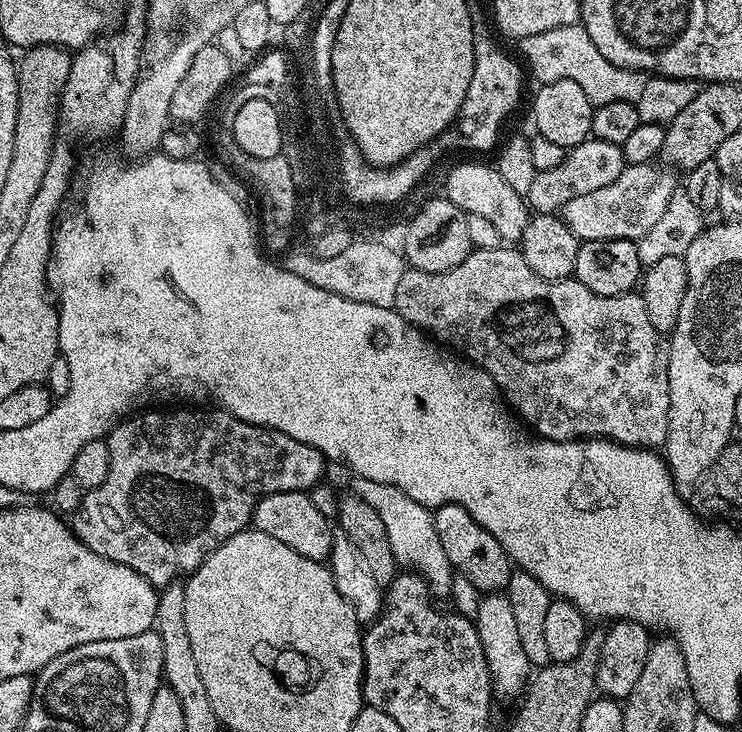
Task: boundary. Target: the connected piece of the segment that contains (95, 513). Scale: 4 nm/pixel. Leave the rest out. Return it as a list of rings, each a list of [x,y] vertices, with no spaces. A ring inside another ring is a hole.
[[[180,406],[177,412],[144,412],[141,416],[129,415],[120,421],[106,439],[110,446],[110,474],[102,486],[87,489],[84,500],[78,506],[71,517],[70,527],[76,536],[90,550],[105,556],[107,560],[117,560],[119,564],[130,566],[142,578],[152,583],[153,588],[163,590],[177,578],[185,574],[195,572],[197,566],[206,559],[218,546],[222,546],[234,534],[245,531],[252,523],[252,515],[262,498],[266,494],[275,492],[308,492],[325,479],[324,467],[326,461],[321,452],[314,446],[306,446],[306,442],[298,442],[298,438],[290,438],[290,434],[282,434],[273,428],[263,428],[250,422],[242,422],[231,412],[225,412],[223,408],[209,407],[209,412],[195,412],[195,407]]]

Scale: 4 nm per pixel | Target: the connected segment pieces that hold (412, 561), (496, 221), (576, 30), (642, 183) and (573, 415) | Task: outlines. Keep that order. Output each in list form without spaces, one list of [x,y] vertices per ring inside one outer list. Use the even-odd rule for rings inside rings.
[[[356,476],[353,481],[351,491],[362,498],[362,502],[367,502],[378,514],[378,518],[382,518],[397,565],[418,573],[428,583],[429,593],[433,597],[446,595],[452,588],[454,569],[450,558],[446,558],[446,550],[442,550],[438,530],[434,530],[432,512],[414,502],[410,494],[398,490],[398,486],[386,486],[386,482],[370,482],[370,478],[361,476]]]
[[[468,162],[450,169],[448,177],[444,180],[443,195],[466,214],[479,214],[482,218],[489,219],[497,227],[503,241],[519,241],[522,231],[528,224],[530,210],[525,197],[513,190],[493,165]]]
[[[579,23],[571,24],[570,26],[562,26],[558,30],[546,30],[543,34],[530,34],[530,38],[519,41],[518,48],[520,52],[524,55],[523,63],[526,65],[528,63],[527,71],[530,73],[532,71],[532,76],[536,79],[536,82],[540,84],[549,84],[555,80],[569,80],[570,82],[578,82],[578,86],[582,86],[582,91],[585,92],[586,98],[590,98],[590,102],[595,106],[597,104],[605,104],[606,102],[618,102],[619,100],[631,100],[635,101],[642,94],[642,90],[646,87],[646,82],[648,81],[648,76],[642,72],[636,72],[632,68],[623,68],[622,66],[614,66],[614,62],[610,62],[606,58],[602,58],[602,54],[598,51],[598,46],[594,46],[594,42],[590,42],[590,34],[586,34],[586,30]]]
[[[659,163],[629,164],[624,167],[622,174],[610,182],[610,186],[602,186],[602,190],[594,190],[591,194],[578,194],[578,198],[570,198],[562,209],[562,218],[566,226],[580,241],[585,240],[639,240],[647,234],[650,226],[662,218],[666,206],[670,206],[670,198],[678,190],[678,180],[671,176],[673,173]]]
[[[501,246],[498,248],[473,248],[472,253],[454,270],[445,272],[423,272],[411,267],[398,281],[398,291],[394,294],[392,307],[406,322],[410,322],[421,332],[430,334],[433,341],[463,354],[490,378],[494,378],[497,389],[502,393],[511,411],[537,437],[546,440],[582,440],[585,438],[599,438],[613,440],[615,444],[625,444],[628,448],[659,449],[663,445],[668,433],[670,422],[670,374],[668,373],[668,345],[665,333],[654,330],[650,317],[646,315],[644,299],[635,291],[627,292],[625,296],[603,296],[594,294],[594,290],[586,290],[579,280],[547,280],[538,278],[530,266],[526,266],[526,258],[515,247]]]

